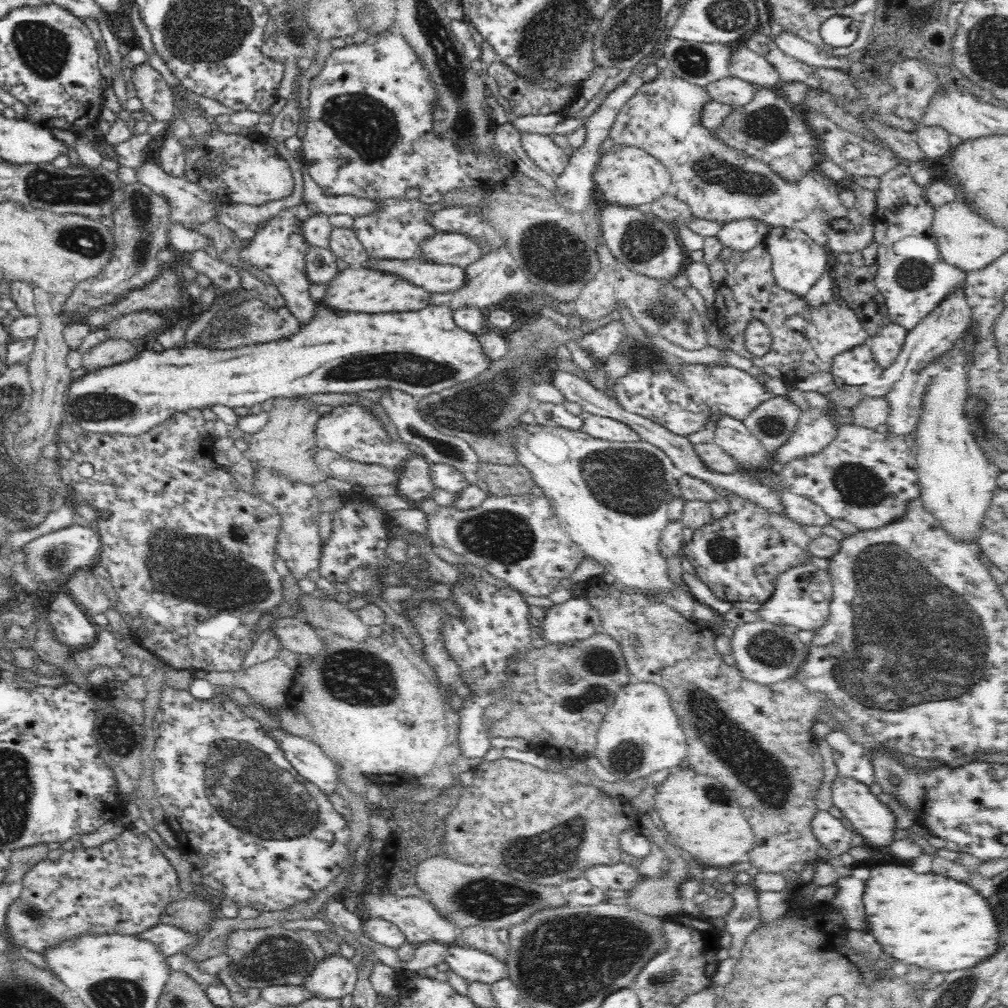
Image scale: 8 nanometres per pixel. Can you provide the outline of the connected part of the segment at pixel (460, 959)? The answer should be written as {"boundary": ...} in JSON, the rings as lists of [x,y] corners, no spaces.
{"boundary":[[[449,944],[443,962],[446,962],[452,974],[458,975],[467,982],[490,984],[508,976],[506,962],[492,954],[468,946],[459,947],[457,944]]]}

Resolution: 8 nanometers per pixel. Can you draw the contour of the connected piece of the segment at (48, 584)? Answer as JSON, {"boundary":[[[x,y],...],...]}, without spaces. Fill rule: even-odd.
{"boundary":[[[73,524],[60,531],[37,537],[24,546],[22,552],[27,556],[27,560],[33,564],[43,588],[58,589],[76,570],[97,564],[101,545],[100,534],[93,525],[78,526],[78,524]]]}

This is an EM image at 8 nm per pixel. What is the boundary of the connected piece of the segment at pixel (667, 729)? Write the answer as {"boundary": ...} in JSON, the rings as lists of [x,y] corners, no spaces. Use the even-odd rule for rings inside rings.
{"boundary":[[[632,681],[617,691],[614,702],[608,707],[596,730],[596,742],[591,756],[594,756],[610,774],[614,774],[618,785],[631,784],[662,769],[676,769],[685,760],[686,744],[676,714],[669,702],[667,692],[657,684]]]}

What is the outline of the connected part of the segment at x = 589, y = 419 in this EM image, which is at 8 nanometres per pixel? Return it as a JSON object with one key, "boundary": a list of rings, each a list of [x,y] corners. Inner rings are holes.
{"boundary":[[[584,410],[579,417],[583,420],[581,430],[590,436],[618,443],[640,442],[640,436],[635,430],[616,419],[598,416]]]}

